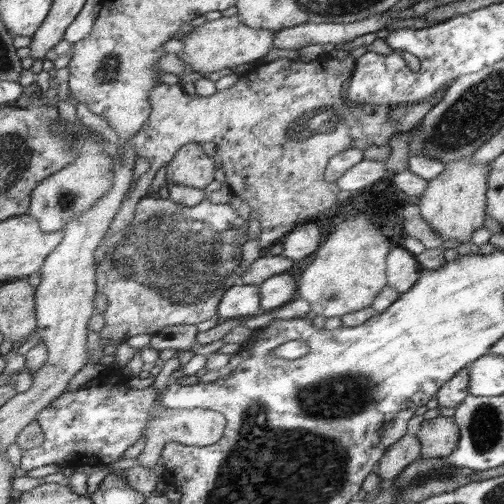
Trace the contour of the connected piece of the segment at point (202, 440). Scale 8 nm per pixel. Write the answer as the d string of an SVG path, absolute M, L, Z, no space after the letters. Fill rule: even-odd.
M154 402L151 412L152 415L148 417L146 427L144 427L145 447L136 457L139 464L144 465L144 467L152 467L160 462L161 452L168 442L180 442L180 444L196 447L216 444L222 438L227 423L222 413L205 410L204 408L192 408L191 410L165 408L161 402Z

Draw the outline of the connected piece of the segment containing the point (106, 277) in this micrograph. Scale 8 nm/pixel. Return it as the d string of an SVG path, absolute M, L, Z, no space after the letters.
M149 195L138 201L135 217L131 223L128 223L116 234L112 233L106 241L106 257L95 264L95 276L98 281L98 290L100 294L106 298L108 307L102 312L105 320L105 327L99 332L101 338L128 338L128 336L136 336L136 334L151 334L155 335L160 332L165 326L176 326L177 324L198 324L204 320L210 320L214 316L218 316L219 303L223 300L223 295L226 294L230 287L242 285L242 274L245 272L240 268L240 258L242 258L242 246L248 240L248 232L252 232L252 224L246 222L245 211L237 211L232 209L230 204L214 204L205 199L200 204L188 207L187 205L178 204L176 201L164 200L158 195Z

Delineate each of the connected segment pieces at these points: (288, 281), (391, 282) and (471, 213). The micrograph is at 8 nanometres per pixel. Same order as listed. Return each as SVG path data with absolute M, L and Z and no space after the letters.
M288 274L271 276L258 285L260 306L264 311L271 311L290 303L296 294L296 282Z
M403 246L393 248L387 257L387 286L400 294L408 292L414 286L423 271L415 257Z
M470 157L464 160L456 160L447 164L444 171L433 180L418 201L422 219L430 224L430 228L444 240L457 240L458 242L472 241L472 233L482 227L487 198L488 176L491 171L491 162L476 164Z

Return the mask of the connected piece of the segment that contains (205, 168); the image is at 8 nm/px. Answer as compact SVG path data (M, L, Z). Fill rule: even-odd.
M189 143L166 166L166 181L188 187L206 189L206 184L214 180L214 160L202 152L200 143Z

